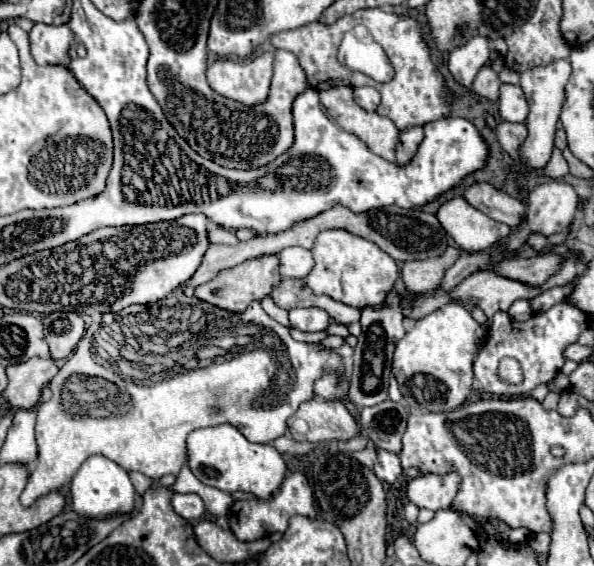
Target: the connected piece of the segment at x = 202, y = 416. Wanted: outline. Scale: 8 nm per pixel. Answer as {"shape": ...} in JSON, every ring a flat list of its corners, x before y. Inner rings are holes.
{"shape":[[178,295,178,297,174,297,174,303,172,303,172,305,168,305,166,301,162,301,162,303,154,303,154,305,130,305,130,307,126,307,126,309,118,311,118,313,112,313,112,311,110,311,110,313,104,313,98,321,94,321,94,323,88,327,88,331,84,333,84,337,82,337,80,343,78,343,78,347,74,349,74,353,66,359,66,363,60,367,58,375,50,381,50,389,52,389,52,393,54,393,52,399,50,399,48,403,40,403,40,407,38,407,38,421,36,421,38,465,32,469,30,479,28,479,28,485,26,485,26,489,24,489,22,497,20,497,20,501,22,501,22,505,28,507,28,505,32,505,38,497,42,497,42,495,46,495,46,493,50,493,50,491,56,491,56,489,60,489,60,487,64,487,66,483,70,483,72,475,80,469,80,465,82,465,88,457,92,457,92,455,104,455,104,457,108,457,110,461,122,465,122,469,126,469,126,471,140,471,140,473,148,475,150,479,156,479,156,481,158,481,162,475,166,475,166,473,176,475,176,473,180,471,180,467,186,463,186,435,188,435,190,431,202,429,202,427,214,427,214,425,224,425,224,423,228,423,228,425,234,425,248,441,254,441,254,443,268,443,268,441,272,441,272,439,276,439,276,437,280,437,280,435,286,433,286,419,298,409,298,405,300,405,302,401,314,399,312,385,314,385,314,381,324,373,324,369,326,369,326,371,342,371,342,369,344,369,342,359,340,359,338,355,334,355,334,353,328,353,326,347,294,341,294,339,290,337,290,331,288,331,284,325,280,325,278,321,274,321,272,317,268,317,268,315,264,313,264,309,260,307,258,301,254,301,244,313,232,313,232,311,226,311,226,309,220,309,220,307,214,307,214,305,208,305,208,303,204,303,204,301,198,301,196,297,184,297,184,295,182,295,182,299,180,299,180,295],[186,305,188,305,188,307,196,307,196,305,198,305,198,333,190,333,190,327,188,327,188,319,190,319,190,317,184,315,184,307,186,307],[204,309,212,309,212,315,208,315],[276,349,284,349,286,355,288,355,288,361,290,361,290,367,292,367,292,373,294,373,294,383,292,383,294,389,292,389,292,395,288,395,288,399,284,399,280,405,270,407,270,409,260,409,258,405,252,405,252,403,256,403,256,395,258,395,258,393,266,391,266,389,272,385,272,379,274,379,274,373,276,373],[132,365,152,365,152,369,154,369,156,373,146,373,146,375,142,373,142,375,138,375,138,373,132,373]]}

